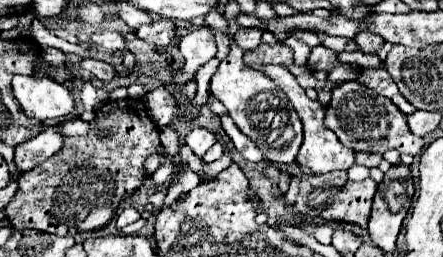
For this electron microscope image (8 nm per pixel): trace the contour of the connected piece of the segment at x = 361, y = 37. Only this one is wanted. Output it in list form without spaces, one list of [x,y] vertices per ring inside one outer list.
[[[361,32],[361,34],[357,34],[355,42],[357,42],[357,46],[361,48],[361,52],[369,52],[369,54],[377,54],[379,48],[383,46],[383,38],[379,38],[379,36],[371,34],[371,32]]]

